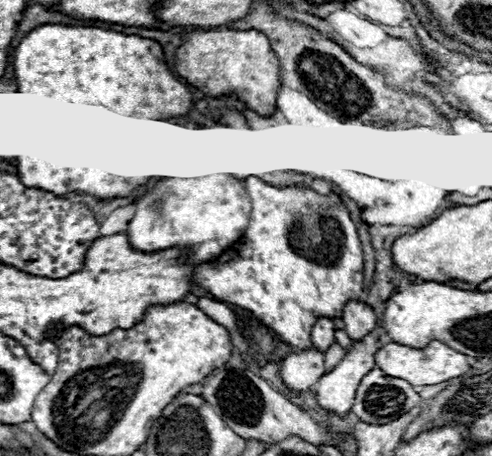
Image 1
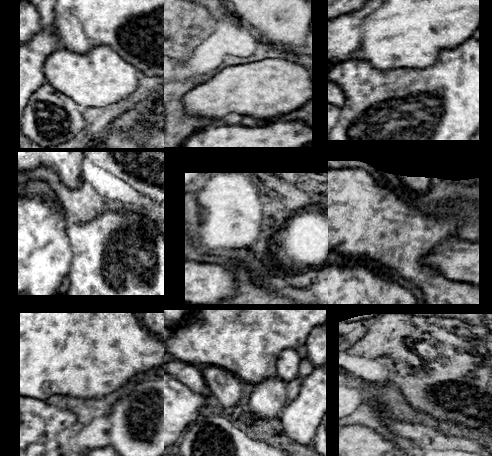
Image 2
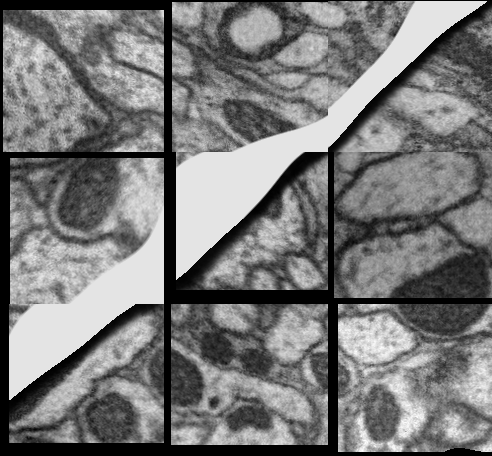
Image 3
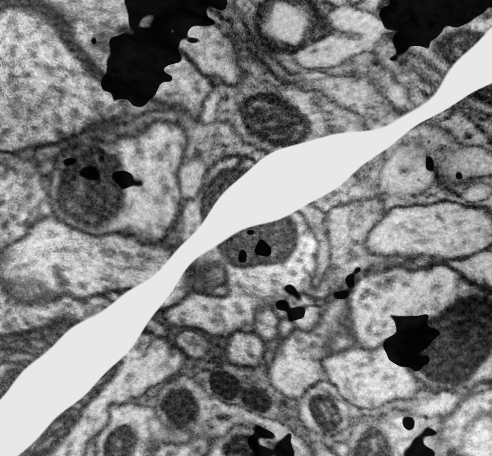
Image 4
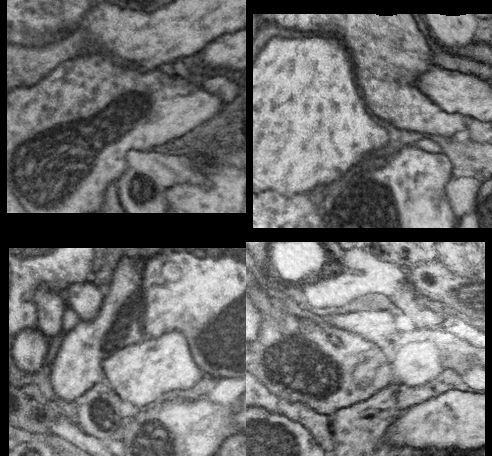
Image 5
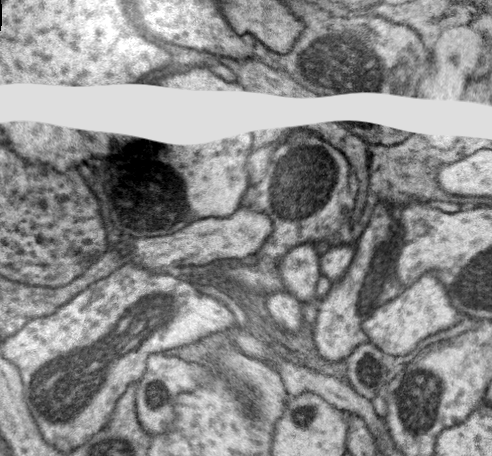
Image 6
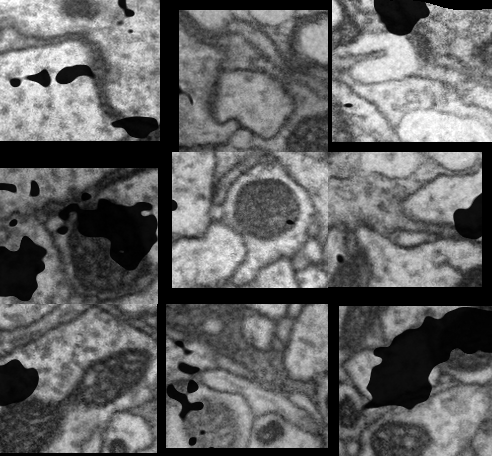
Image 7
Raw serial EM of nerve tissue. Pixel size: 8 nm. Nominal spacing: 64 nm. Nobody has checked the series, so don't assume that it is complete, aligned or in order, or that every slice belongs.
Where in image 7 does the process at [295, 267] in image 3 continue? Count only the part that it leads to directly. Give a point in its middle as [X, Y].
[312, 279]

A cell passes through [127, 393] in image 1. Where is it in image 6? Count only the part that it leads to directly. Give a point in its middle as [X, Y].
[82, 359]

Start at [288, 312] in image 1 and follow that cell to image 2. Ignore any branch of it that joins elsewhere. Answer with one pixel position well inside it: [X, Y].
[121, 285]

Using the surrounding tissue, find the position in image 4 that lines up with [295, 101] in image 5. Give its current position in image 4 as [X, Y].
[1, 61]

